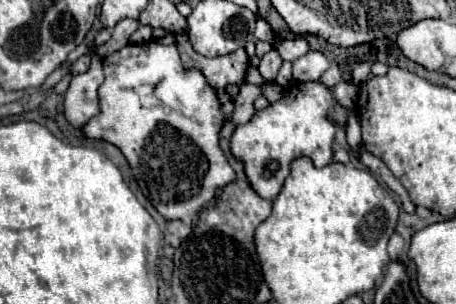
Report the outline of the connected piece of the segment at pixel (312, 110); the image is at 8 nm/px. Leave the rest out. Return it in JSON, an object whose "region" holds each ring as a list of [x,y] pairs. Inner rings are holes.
{"region":[[[292,82],[278,102],[264,110],[258,110],[252,120],[234,130],[230,148],[232,154],[244,162],[246,176],[252,188],[266,200],[274,200],[282,190],[290,164],[298,156],[312,158],[316,168],[324,168],[332,162],[332,144],[338,132],[338,124],[328,118],[334,108],[334,98],[328,86],[322,82]]]}

